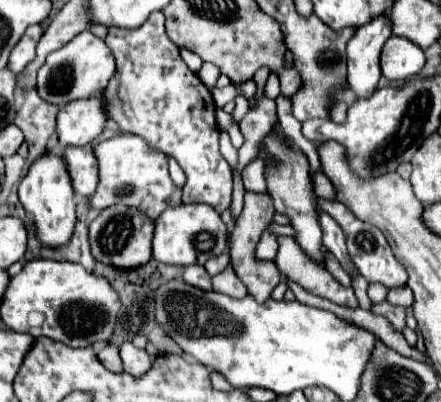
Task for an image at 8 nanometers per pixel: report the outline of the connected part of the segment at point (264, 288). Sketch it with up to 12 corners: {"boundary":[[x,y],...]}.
{"boundary":[[245,192],[231,232],[235,274],[259,302],[281,282],[275,262],[255,258],[275,214],[267,192]]}

